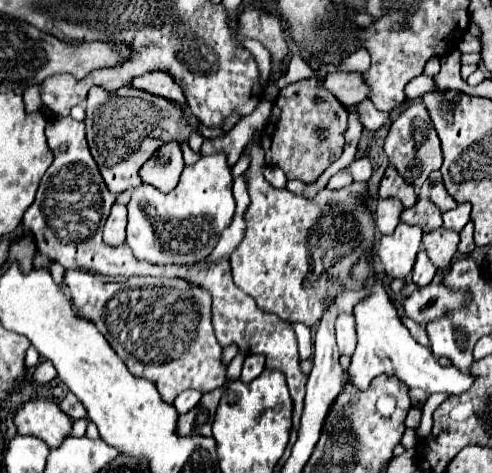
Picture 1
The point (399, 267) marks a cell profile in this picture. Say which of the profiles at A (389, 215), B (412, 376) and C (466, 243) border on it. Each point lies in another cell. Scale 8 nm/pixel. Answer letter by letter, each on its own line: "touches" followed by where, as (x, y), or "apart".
A: touches (392, 231)
B: touches (377, 258)
C: apart

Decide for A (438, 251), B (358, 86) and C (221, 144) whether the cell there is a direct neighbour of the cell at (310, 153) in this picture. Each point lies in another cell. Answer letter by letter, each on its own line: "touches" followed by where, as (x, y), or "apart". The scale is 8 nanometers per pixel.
A: apart
B: touches (330, 92)
C: touches (268, 118)

